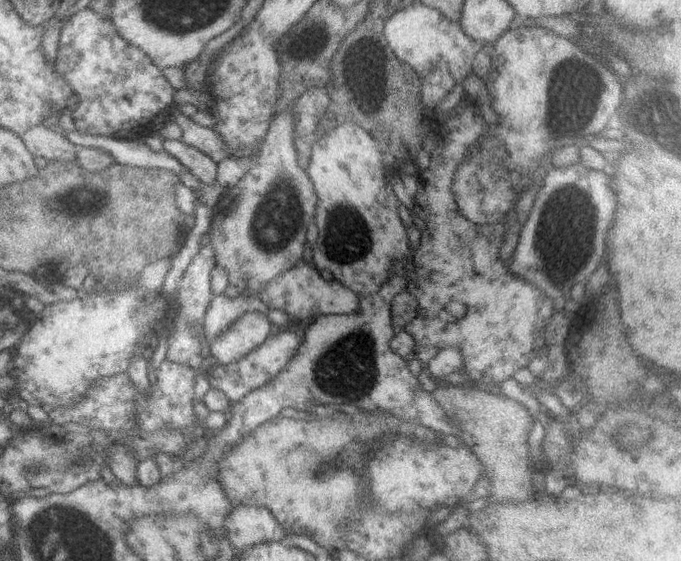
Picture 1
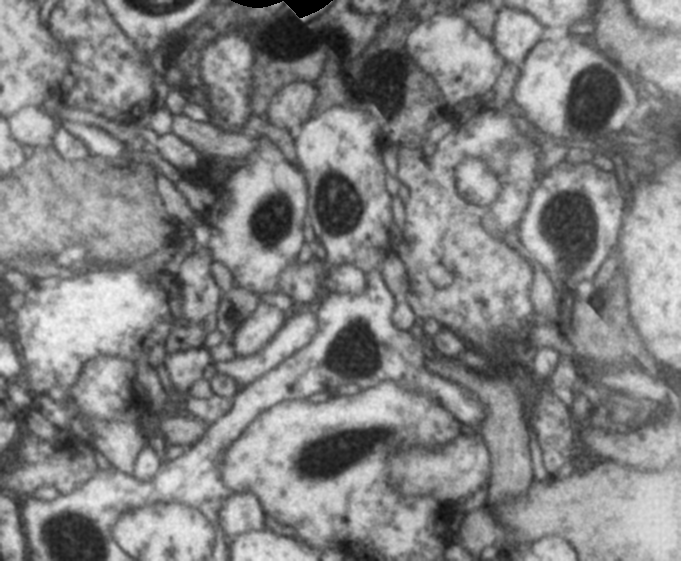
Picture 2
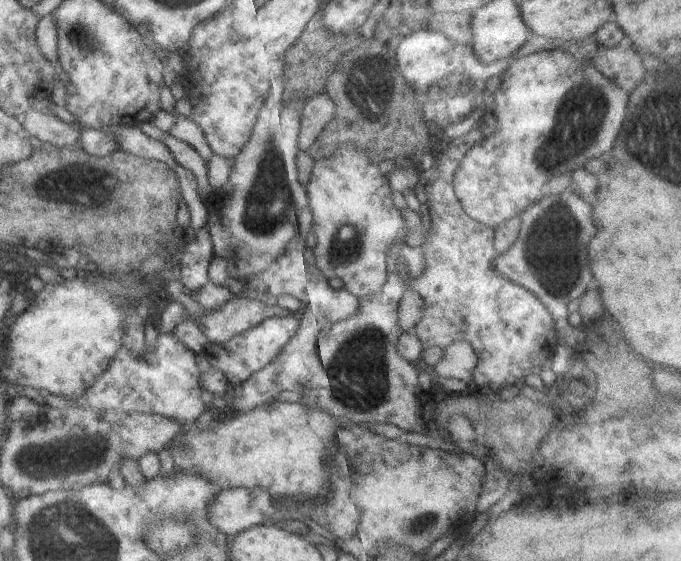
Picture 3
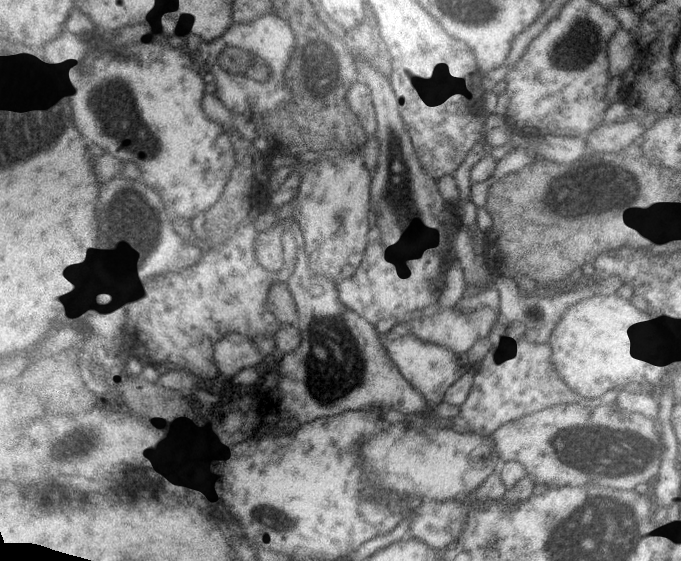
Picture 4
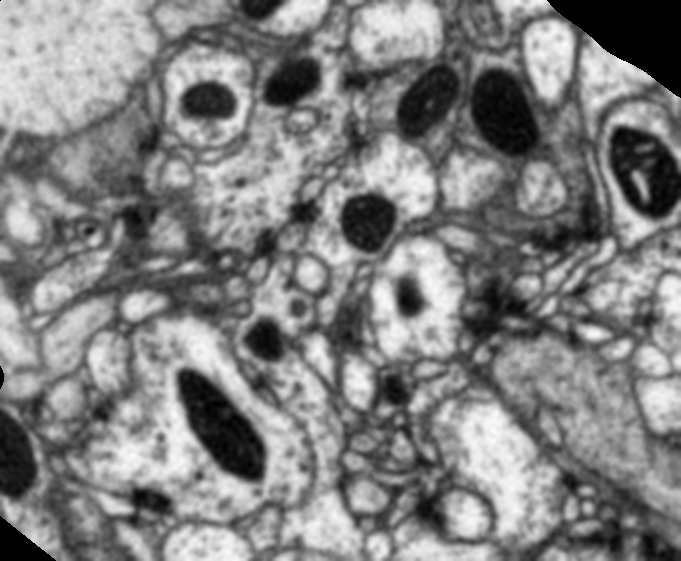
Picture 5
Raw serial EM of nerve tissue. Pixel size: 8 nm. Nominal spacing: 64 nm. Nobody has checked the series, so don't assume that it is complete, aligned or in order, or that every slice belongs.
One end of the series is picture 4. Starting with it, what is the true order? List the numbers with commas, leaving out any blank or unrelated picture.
4, 3, 1, 2, 5

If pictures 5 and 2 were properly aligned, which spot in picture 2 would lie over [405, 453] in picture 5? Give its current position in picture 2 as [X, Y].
[188, 369]

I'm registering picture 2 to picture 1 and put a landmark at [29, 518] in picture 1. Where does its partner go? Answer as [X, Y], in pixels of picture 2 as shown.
[34, 522]

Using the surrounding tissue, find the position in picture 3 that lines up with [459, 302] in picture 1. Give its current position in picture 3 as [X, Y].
[464, 299]

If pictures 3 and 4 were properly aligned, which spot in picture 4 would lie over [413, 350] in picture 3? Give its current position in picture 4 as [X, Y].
[280, 343]

